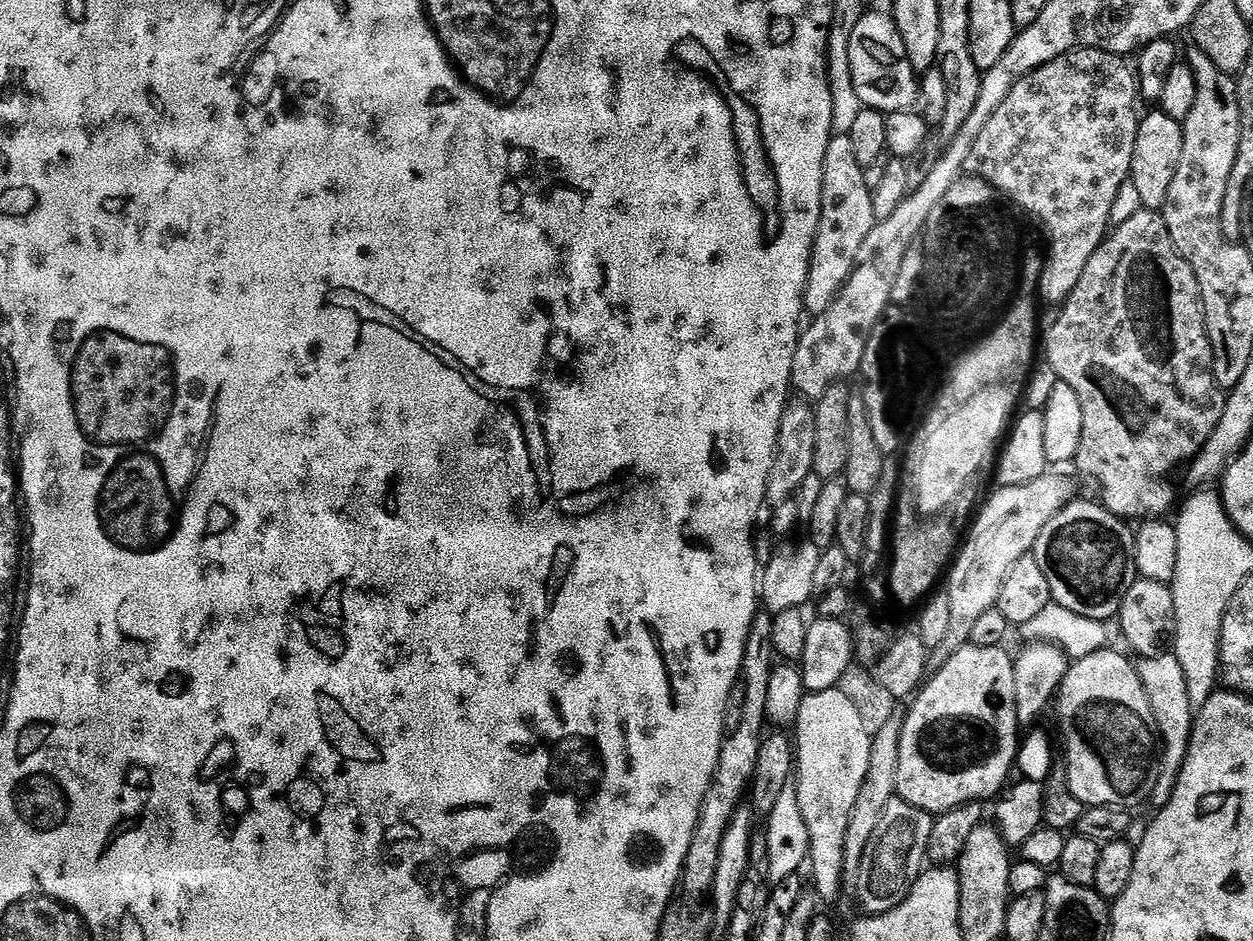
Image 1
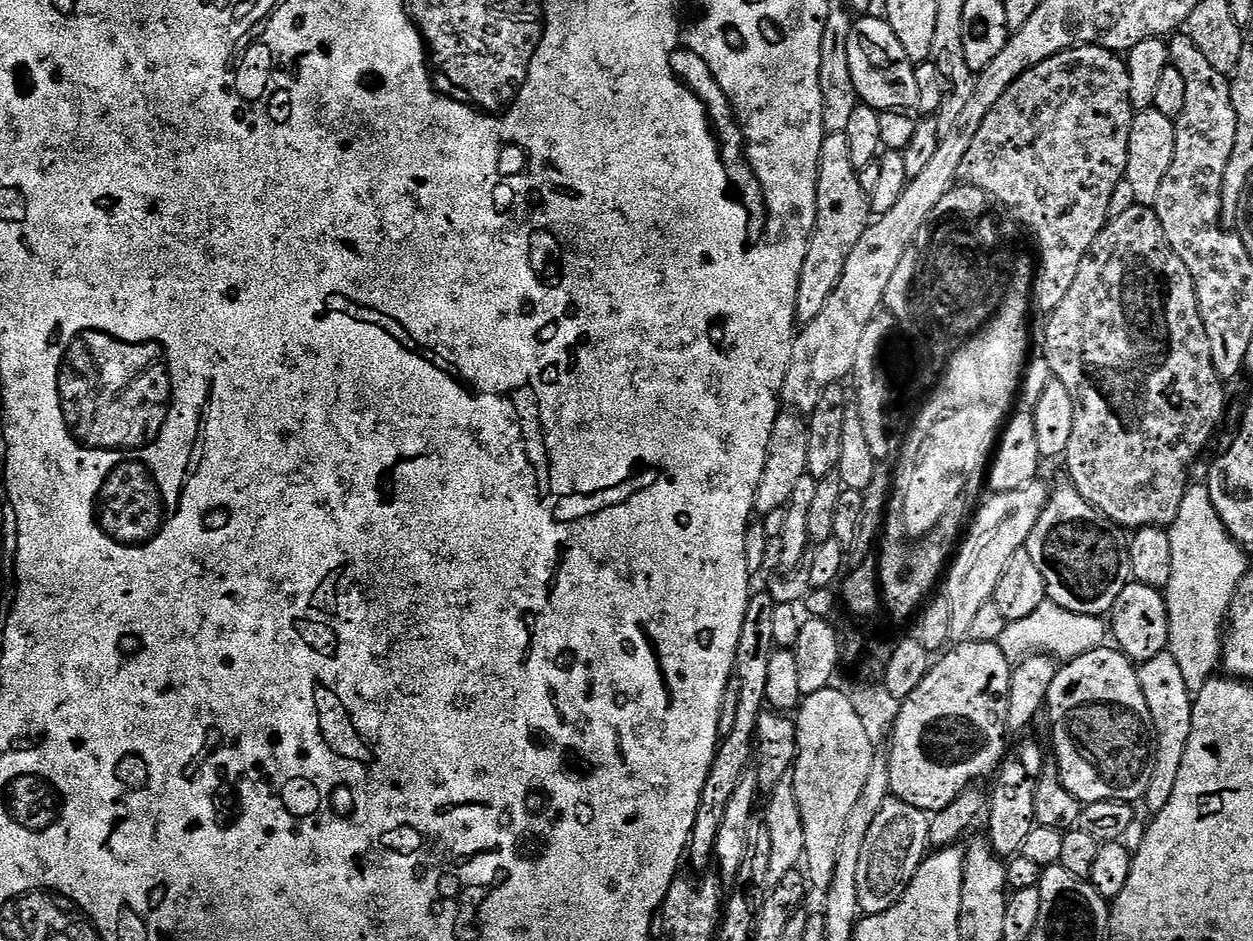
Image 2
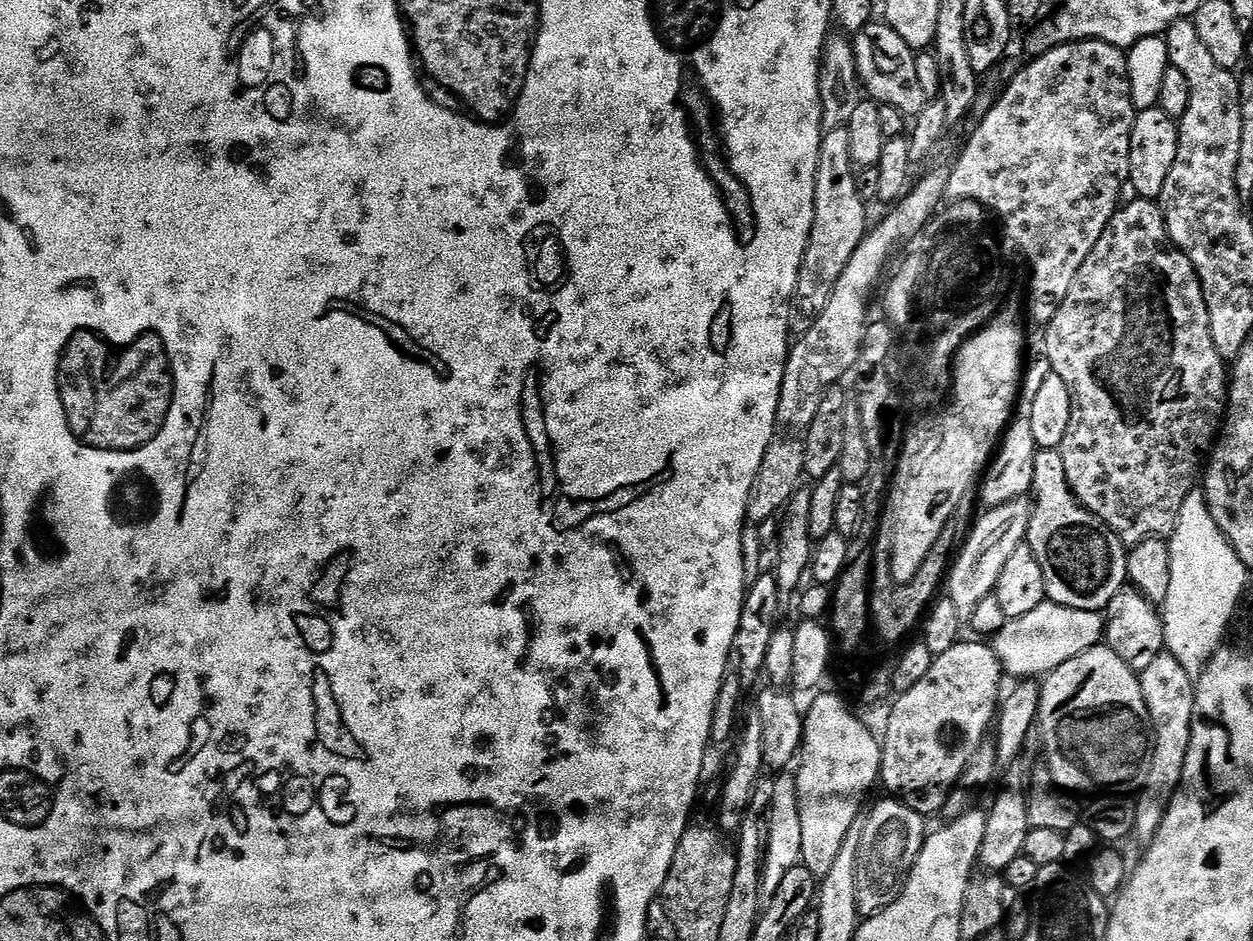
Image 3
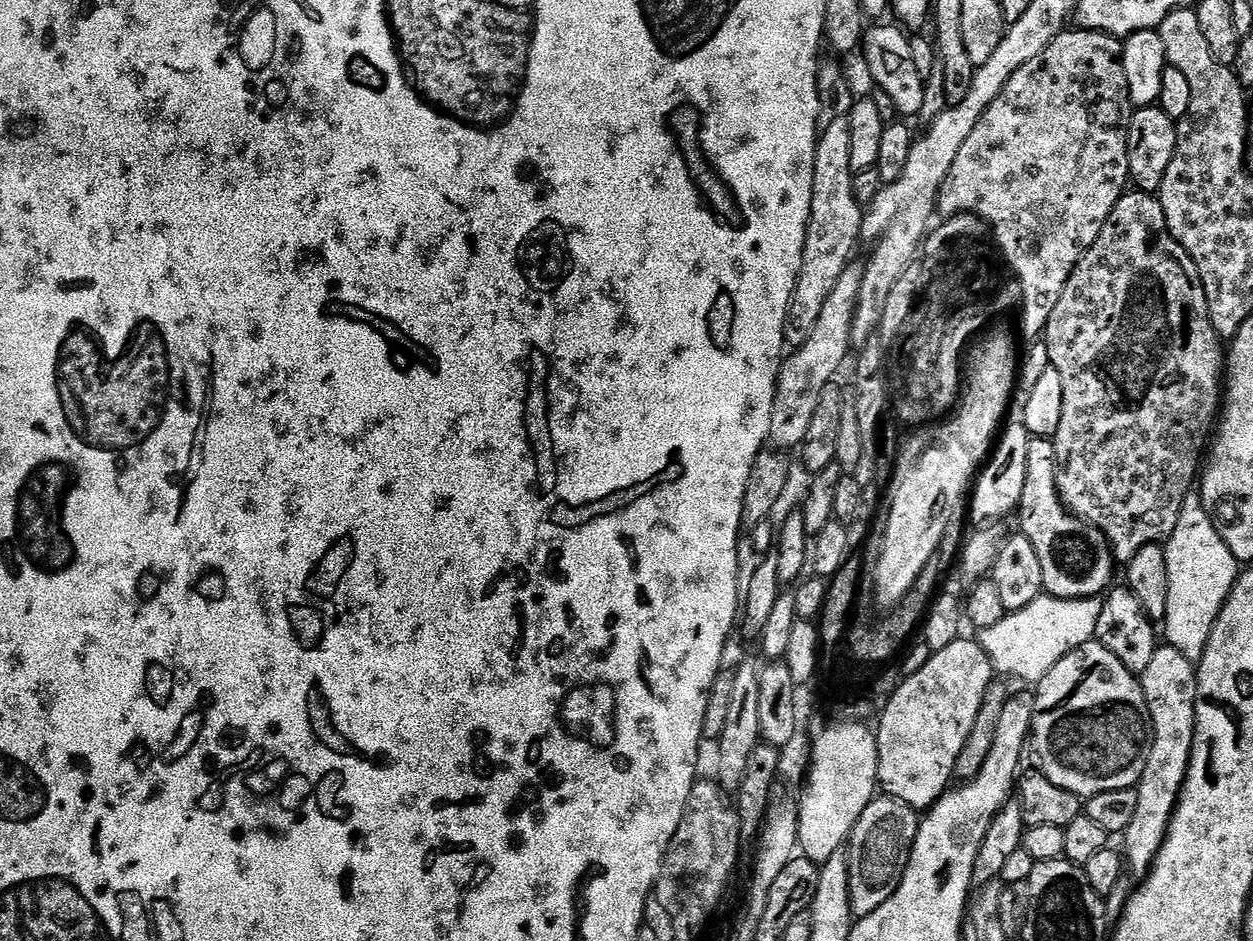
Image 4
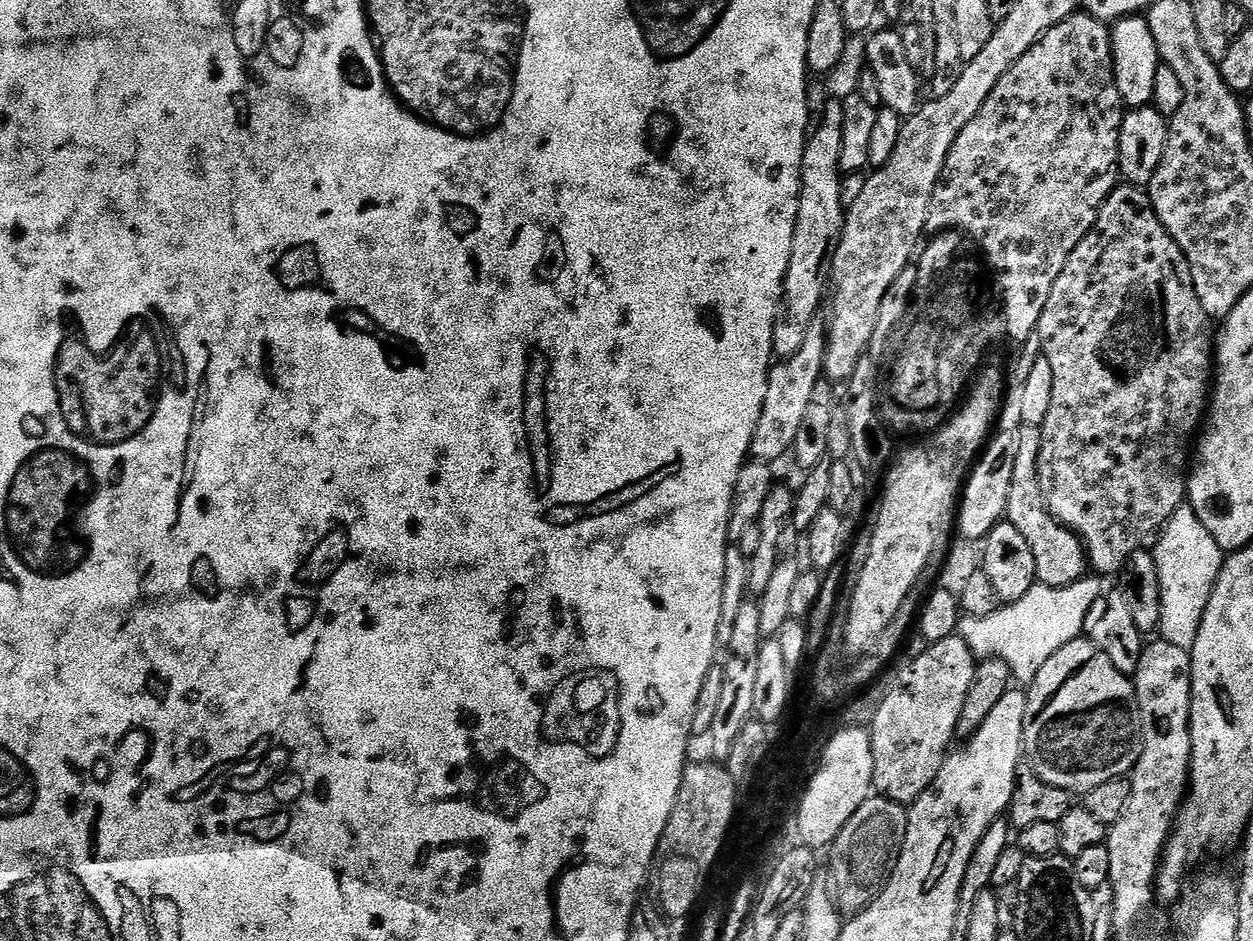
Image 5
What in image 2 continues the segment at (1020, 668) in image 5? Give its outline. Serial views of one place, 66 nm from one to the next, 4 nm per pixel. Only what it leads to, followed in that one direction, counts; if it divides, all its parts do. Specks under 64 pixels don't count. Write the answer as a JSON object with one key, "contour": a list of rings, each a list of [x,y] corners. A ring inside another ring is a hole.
{"contour":[[[1045,602],[1034,610],[1034,614],[1027,618],[1011,621],[1006,630],[1002,630],[999,646],[1010,662],[1025,660],[1027,656],[1043,654],[1051,656],[1060,662],[1067,662],[1087,652],[1101,647],[1105,643],[1104,636],[1100,633],[1101,617],[1074,614],[1062,606]]]}

